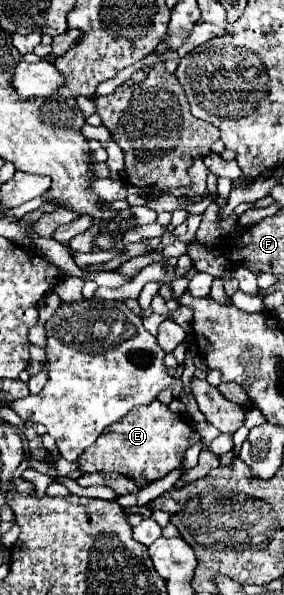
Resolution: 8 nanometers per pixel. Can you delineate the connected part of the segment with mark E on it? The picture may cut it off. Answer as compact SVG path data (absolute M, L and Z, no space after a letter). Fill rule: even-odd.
M153 400L147 406L133 408L129 416L123 416L121 420L117 420L117 424L105 428L97 444L93 444L93 448L87 448L77 462L81 466L81 472L103 470L111 474L121 474L143 488L155 480L161 480L169 472L179 470L185 460L185 450L199 440L201 436L179 414Z

